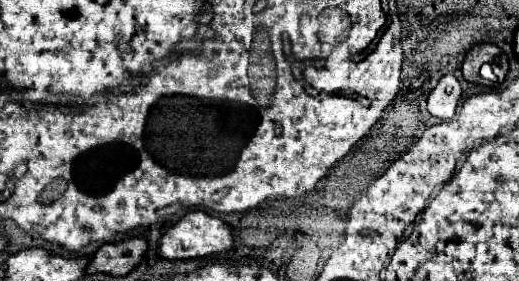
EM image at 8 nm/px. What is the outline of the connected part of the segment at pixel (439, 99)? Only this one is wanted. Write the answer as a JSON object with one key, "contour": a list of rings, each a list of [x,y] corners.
{"contour":[[[454,74],[440,78],[438,86],[428,94],[428,112],[440,120],[450,120],[456,114],[462,90]]]}

